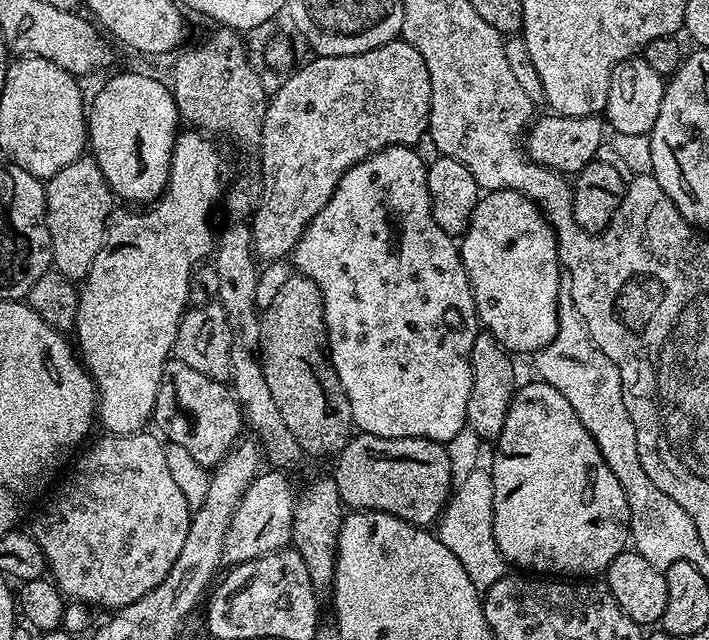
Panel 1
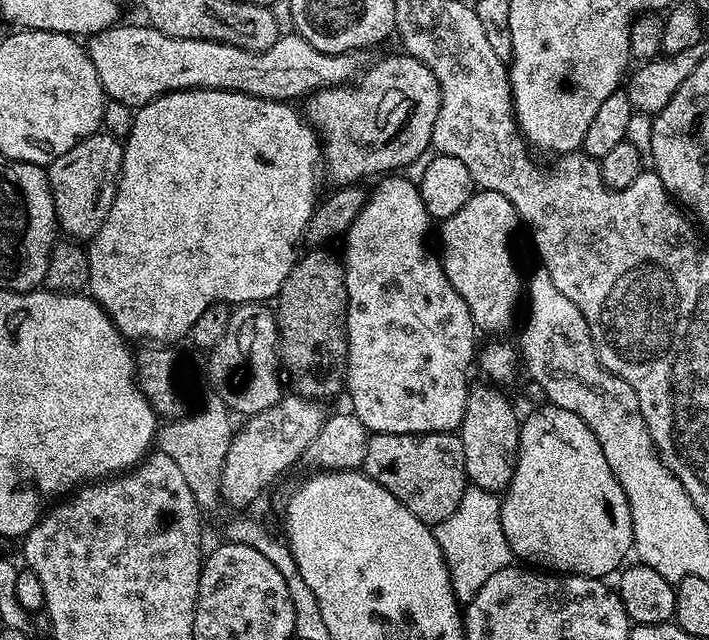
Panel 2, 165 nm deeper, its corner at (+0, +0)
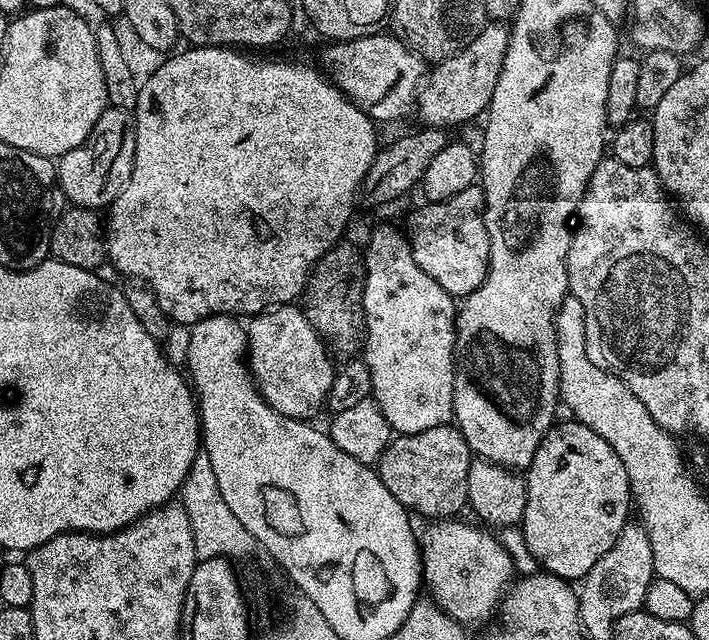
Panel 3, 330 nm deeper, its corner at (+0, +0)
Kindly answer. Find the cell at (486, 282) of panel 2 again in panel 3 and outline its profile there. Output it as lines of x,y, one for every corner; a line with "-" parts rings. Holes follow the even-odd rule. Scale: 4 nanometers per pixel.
473,186
447,202
425,205
424,212
413,214
412,229
406,232
414,262
452,297
469,296
488,276
488,231
482,226
481,189

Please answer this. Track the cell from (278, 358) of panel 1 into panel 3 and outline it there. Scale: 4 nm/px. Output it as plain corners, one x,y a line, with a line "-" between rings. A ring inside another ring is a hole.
337,242
312,267
312,275
308,277
302,293
302,307
305,318
310,322
310,326
314,326
325,345
333,353
341,352
344,358
352,358
362,348
364,254
359,247
356,249
354,245
344,243

